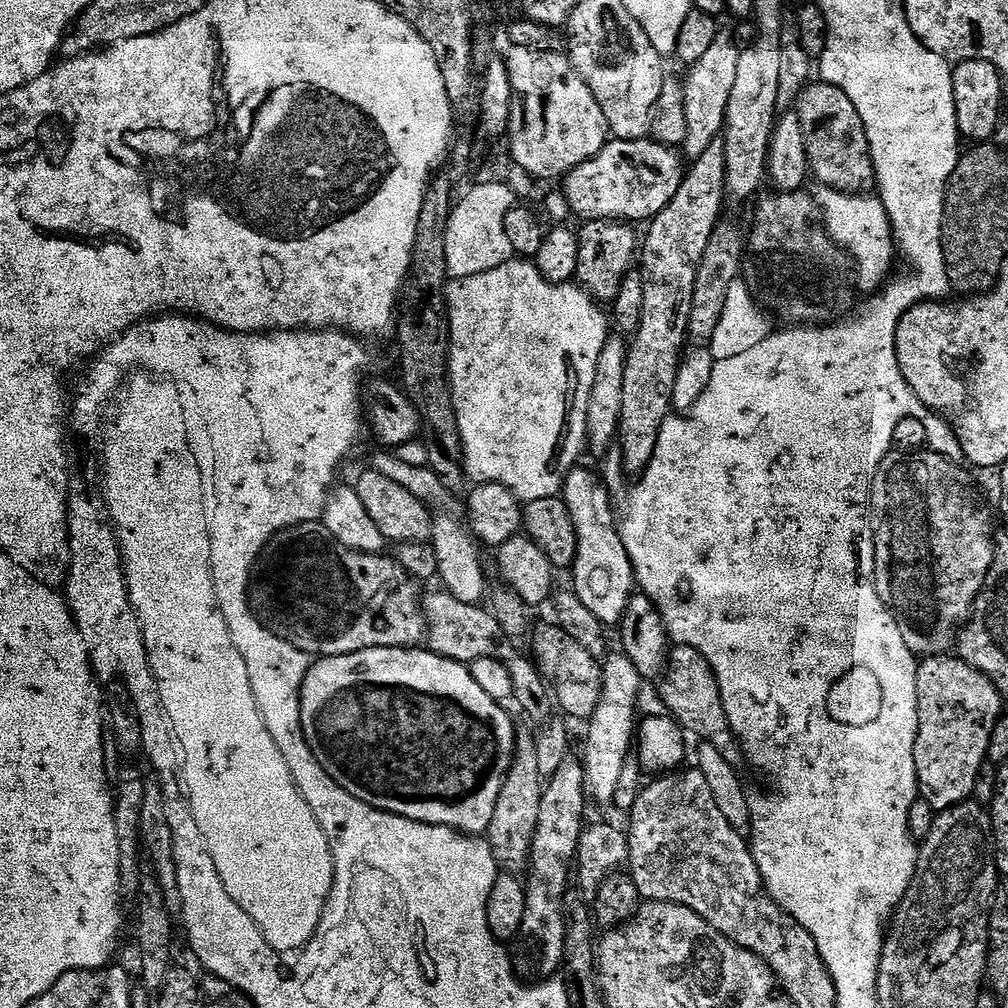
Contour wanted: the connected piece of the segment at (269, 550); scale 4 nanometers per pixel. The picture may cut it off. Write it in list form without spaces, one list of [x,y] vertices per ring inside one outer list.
[[[309,523],[307,527],[281,528],[264,548],[256,577],[252,580],[250,604],[262,614],[264,624],[293,640],[300,648],[316,648],[316,656],[341,656],[352,644],[352,616],[360,612],[352,600],[352,588],[340,572],[342,546],[323,523]]]

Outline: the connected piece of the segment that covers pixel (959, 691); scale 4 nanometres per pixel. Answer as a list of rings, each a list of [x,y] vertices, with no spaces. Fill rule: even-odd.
[[[930,654],[930,662],[926,662],[926,666],[920,663],[916,665],[918,730],[914,746],[914,770],[919,795],[932,807],[933,813],[937,814],[965,803],[969,798],[964,792],[972,796],[977,791],[972,785],[972,772],[976,772],[976,764],[980,764],[980,752],[984,754],[984,744],[991,746],[992,732],[1002,717],[1002,697],[989,676],[957,668],[952,658]],[[930,664],[932,670],[928,672],[928,676],[924,676],[926,666]]]

